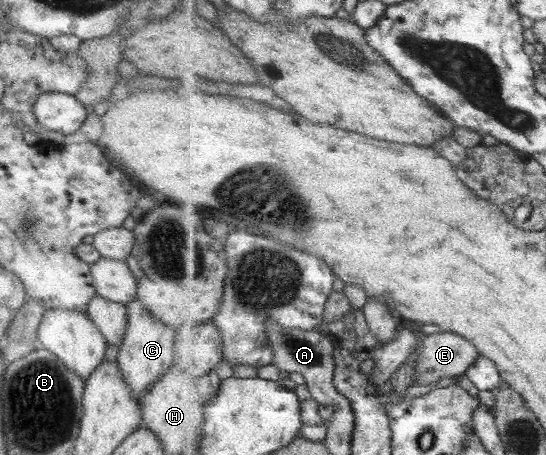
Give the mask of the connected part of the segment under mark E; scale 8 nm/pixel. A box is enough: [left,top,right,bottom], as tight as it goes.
[408,331,479,385]

